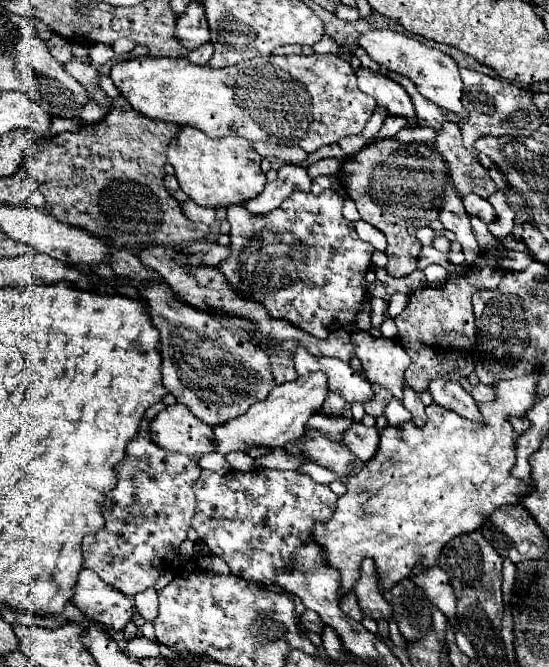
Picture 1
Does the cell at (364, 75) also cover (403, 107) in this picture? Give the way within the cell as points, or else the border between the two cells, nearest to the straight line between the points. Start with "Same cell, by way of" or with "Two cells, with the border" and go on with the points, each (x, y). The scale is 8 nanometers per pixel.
Same cell, by way of (406, 101)

